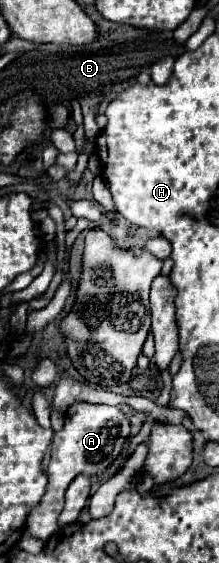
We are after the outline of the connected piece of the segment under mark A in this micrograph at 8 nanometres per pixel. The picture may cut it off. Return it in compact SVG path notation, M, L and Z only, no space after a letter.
M75 402L67 412L65 412L65 426L55 432L53 444L51 444L51 460L47 466L47 492L41 500L41 504L31 512L27 520L25 534L47 540L51 538L53 532L57 532L57 518L63 510L65 504L65 490L71 484L71 480L79 474L85 476L95 476L103 474L107 466L117 460L117 456L123 450L123 444L127 436L131 434L131 424L127 416L117 408L117 406L103 406L103 404L89 404L89 402Z

